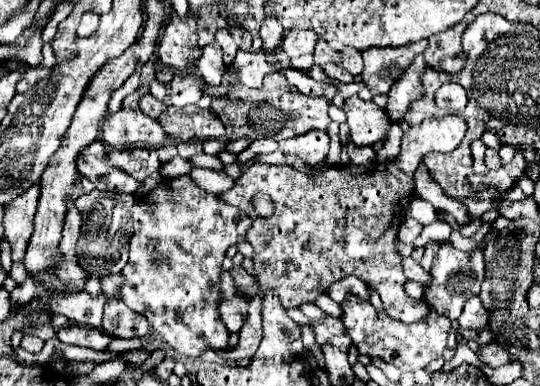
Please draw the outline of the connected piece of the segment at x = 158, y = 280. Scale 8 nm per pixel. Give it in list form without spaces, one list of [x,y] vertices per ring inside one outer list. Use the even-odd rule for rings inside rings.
[[[189,176],[163,180],[157,184],[143,202],[133,206],[133,236],[129,246],[129,260],[123,268],[125,286],[121,288],[123,302],[143,314],[155,334],[159,334],[173,350],[185,356],[201,356],[205,352],[219,352],[227,348],[229,332],[217,318],[219,304],[219,274],[221,262],[229,246],[241,240],[251,224],[251,220],[229,204],[221,204],[215,194],[197,188]]]

